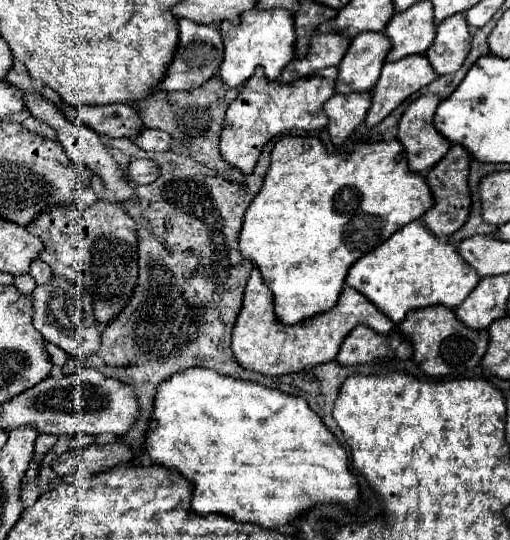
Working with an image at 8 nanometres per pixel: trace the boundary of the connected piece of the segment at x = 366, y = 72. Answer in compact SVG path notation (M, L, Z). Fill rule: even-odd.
M364 32L352 38L338 66L340 76L336 80L336 92L350 94L372 90L386 60L386 48L390 48L390 40L386 40L384 32Z

